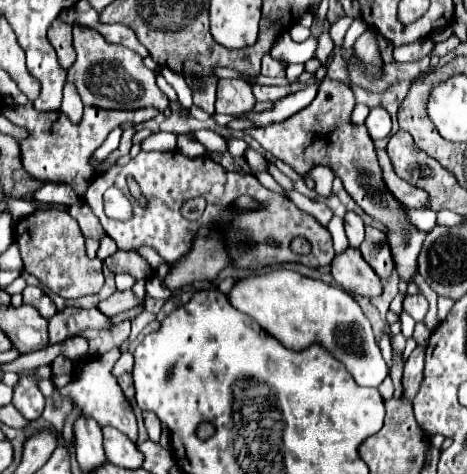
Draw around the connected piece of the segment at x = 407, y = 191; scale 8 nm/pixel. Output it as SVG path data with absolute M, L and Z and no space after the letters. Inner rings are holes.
M378 149L378 159L384 171L384 181L388 185L388 189L392 189L394 197L412 209L428 209L428 193L424 193L424 189L416 187L416 185L408 185L408 181L400 179L392 167L392 161L388 157L388 153L384 149Z

